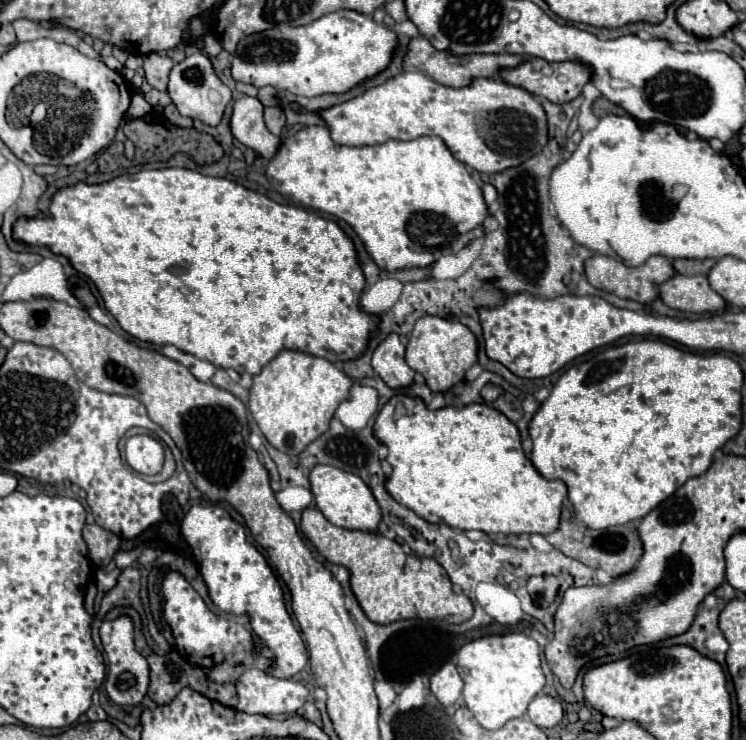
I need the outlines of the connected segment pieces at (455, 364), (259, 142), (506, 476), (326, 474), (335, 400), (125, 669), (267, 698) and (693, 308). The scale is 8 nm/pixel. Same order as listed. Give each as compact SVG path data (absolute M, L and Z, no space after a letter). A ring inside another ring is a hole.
M420 317L410 333L410 341L406 345L406 363L418 371L424 379L426 379L426 385L436 391L436 393L442 393L442 391L448 391L450 387L454 387L456 383L464 381L466 377L466 371L476 365L478 361L478 341L474 337L474 333L462 325L460 321L452 321L452 319L442 319L442 317Z
M242 97L234 103L230 121L232 135L246 147L272 159L280 147L280 137L272 135L264 123L264 105L256 97Z
M396 395L380 411L374 433L388 447L388 463L394 469L386 481L386 489L396 501L410 507L418 517L430 523L444 521L450 527L480 529L484 533L504 535L550 535L558 529L562 501L568 495L566 483L558 479L544 479L536 471L532 461L522 451L518 429L494 407L472 403L462 409L442 407L438 411L430 411L422 399Z
M316 465L310 471L310 489L316 501L316 507L322 515L344 529L360 529L360 531L376 531L380 523L380 507L370 491L370 487L354 473L330 467L330 465Z
M280 351L256 377L250 387L248 407L262 435L272 447L286 455L300 455L312 441L328 431L330 419L352 379L334 363L300 351Z
M118 617L114 621L104 621L100 625L100 639L102 639L102 647L106 651L106 657L108 657L108 677L106 677L106 691L108 691L108 697L118 703L118 705L140 705L140 701L144 699L146 695L146 689L148 689L149 680L149 666L147 659L140 655L134 647L134 627L132 627L132 621L128 617ZM122 673L132 673L136 683L122 691L118 689L116 681L118 681L118 675Z
M256 667L246 669L238 681L238 711L262 715L292 715L308 699L308 689L292 679L278 679Z
M676 275L662 283L660 299L684 313L718 313L728 307L726 299L720 297L708 283L706 275Z

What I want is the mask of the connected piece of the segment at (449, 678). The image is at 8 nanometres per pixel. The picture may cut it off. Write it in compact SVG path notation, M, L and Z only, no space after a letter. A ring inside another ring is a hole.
M446 663L442 665L432 677L430 677L430 691L432 695L444 705L454 705L456 699L460 699L462 693L462 679L456 673L456 665L454 663Z

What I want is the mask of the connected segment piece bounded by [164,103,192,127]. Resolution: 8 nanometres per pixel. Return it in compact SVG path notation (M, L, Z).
M172 103L164 107L164 117L166 117L170 123L174 123L176 127L192 127L192 119L182 117L182 115L178 113L178 109L176 109Z

